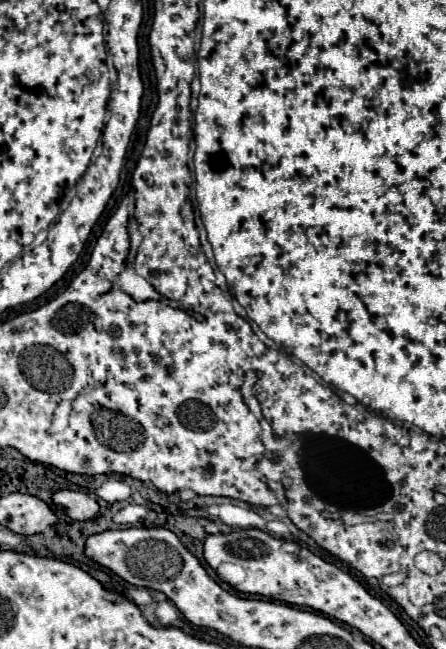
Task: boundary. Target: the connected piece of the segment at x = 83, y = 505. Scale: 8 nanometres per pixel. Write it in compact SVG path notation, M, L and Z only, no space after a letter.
M58 490L52 494L52 502L64 508L66 516L72 520L92 520L100 506L98 502L84 492L76 492L76 490Z

